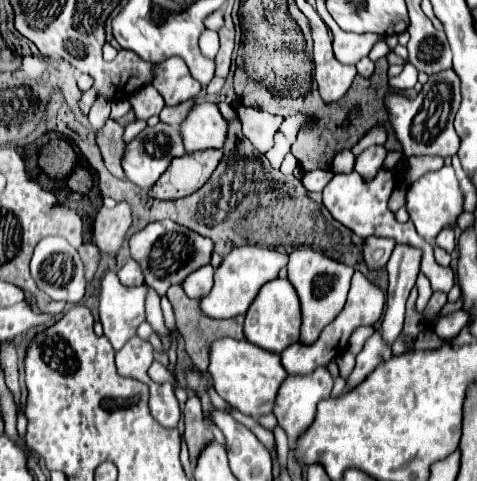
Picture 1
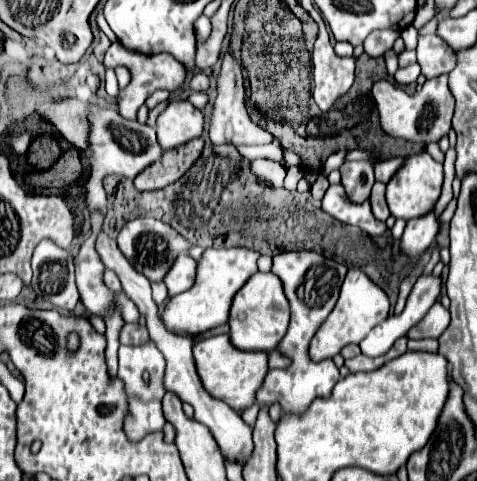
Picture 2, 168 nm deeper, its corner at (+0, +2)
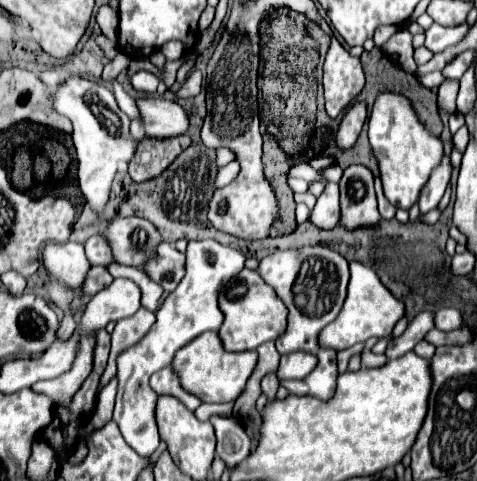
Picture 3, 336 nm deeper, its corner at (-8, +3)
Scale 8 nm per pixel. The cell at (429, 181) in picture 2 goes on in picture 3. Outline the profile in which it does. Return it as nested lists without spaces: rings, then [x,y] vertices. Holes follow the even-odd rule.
[[[384,92],[376,98],[368,118],[368,140],[380,168],[386,200],[396,208],[408,210],[418,202],[422,186],[442,158],[442,140],[428,132],[428,128],[416,116],[410,100],[394,92]]]

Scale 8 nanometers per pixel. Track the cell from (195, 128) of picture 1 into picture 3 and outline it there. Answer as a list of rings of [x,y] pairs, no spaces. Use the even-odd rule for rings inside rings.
[[[138,98],[136,106],[140,110],[140,120],[144,124],[146,136],[150,138],[172,138],[186,134],[188,112],[176,102],[164,98]]]

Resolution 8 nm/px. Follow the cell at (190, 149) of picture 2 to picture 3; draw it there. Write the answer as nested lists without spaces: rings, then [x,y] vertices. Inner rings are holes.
[[[174,136],[168,140],[156,138],[142,138],[136,148],[136,156],[128,164],[128,174],[134,182],[150,180],[152,176],[162,174],[168,164],[190,146],[188,136]]]

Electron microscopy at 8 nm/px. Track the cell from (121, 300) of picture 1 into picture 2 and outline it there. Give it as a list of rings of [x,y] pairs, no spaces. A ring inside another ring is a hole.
[[[95,211],[90,216],[92,222],[92,230],[96,233],[92,237],[88,237],[84,243],[82,243],[82,249],[80,253],[74,257],[74,263],[76,263],[76,285],[78,285],[78,291],[80,291],[80,299],[82,303],[86,305],[86,309],[98,317],[104,319],[106,323],[106,339],[108,339],[108,347],[106,347],[106,363],[108,363],[108,371],[110,375],[116,375],[116,369],[118,369],[118,347],[120,347],[120,329],[124,327],[124,319],[120,317],[120,309],[116,305],[116,291],[108,289],[106,283],[104,283],[104,263],[100,263],[100,255],[96,251],[96,238],[100,232],[101,225],[104,217],[98,211]]]

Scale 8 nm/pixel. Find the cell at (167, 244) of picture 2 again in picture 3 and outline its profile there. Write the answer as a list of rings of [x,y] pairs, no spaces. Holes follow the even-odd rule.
[[[138,216],[114,218],[104,230],[104,238],[112,248],[114,262],[140,268],[160,244],[158,230]]]

